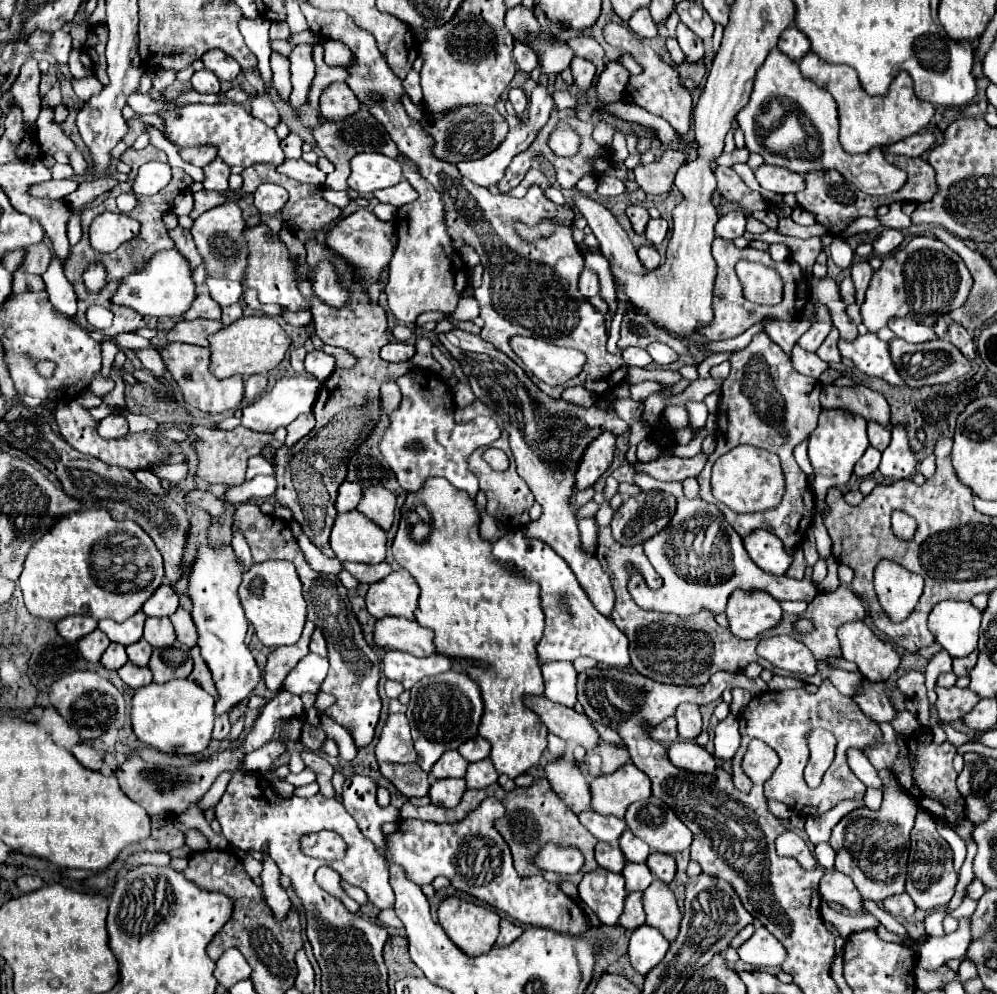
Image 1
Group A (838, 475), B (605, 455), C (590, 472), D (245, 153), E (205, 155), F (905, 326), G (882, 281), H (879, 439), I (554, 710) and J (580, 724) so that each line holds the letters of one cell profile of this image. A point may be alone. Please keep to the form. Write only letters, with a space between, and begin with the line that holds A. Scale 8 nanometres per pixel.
A
B C
D
E
F
G
H
I J

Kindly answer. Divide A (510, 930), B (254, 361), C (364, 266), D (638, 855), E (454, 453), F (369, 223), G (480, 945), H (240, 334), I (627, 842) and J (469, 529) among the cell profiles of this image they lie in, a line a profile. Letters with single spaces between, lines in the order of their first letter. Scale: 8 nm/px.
A
B H
C F
D I
E
G
J

